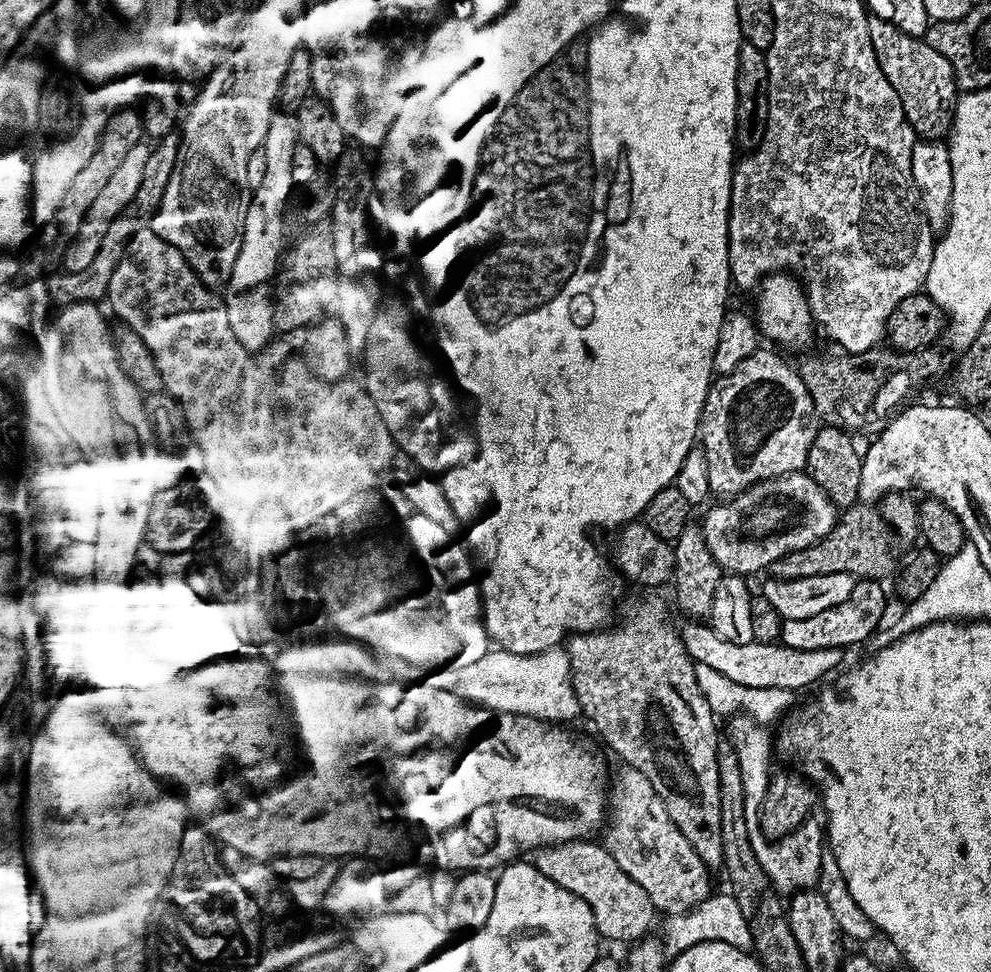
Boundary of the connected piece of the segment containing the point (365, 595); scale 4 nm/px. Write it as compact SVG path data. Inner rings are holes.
M405 516L404 529L392 544L392 564L384 564L384 556L372 548L364 548L353 556L340 556L324 568L324 581L318 589L322 607L343 637L367 644L386 656L397 656L422 670L447 668L457 662L467 666L490 651L490 637L484 629L480 585L472 580L474 560L463 543L455 544L453 533L442 530L438 522L425 516Z

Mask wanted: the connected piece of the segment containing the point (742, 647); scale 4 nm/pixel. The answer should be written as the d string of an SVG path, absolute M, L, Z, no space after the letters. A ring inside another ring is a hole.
M688 622L685 628L679 629L680 637L684 640L686 650L692 655L695 663L705 663L713 670L718 670L719 674L724 674L731 681L741 683L742 686L748 687L766 687L781 688L784 691L795 693L798 688L808 688L811 684L822 679L827 672L835 673L841 667L840 656L841 649L827 648L826 650L794 650L790 646L782 643L774 644L731 644L726 642L726 638L722 638L715 630L704 622Z

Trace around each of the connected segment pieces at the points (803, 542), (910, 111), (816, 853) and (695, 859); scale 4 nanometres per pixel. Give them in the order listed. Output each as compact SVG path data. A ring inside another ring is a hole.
M801 470L799 472L791 472L785 476L775 476L769 480L759 480L757 484L751 484L744 492L739 492L734 497L725 499L723 502L716 502L712 509L704 516L704 524L702 523L702 531L704 534L704 541L706 546L710 546L710 554L714 554L714 558L720 563L721 569L728 574L749 574L748 572L764 572L768 570L771 563L778 558L782 558L784 555L790 554L792 551L803 550L808 546L813 546L814 543L824 538L826 534L829 534L831 528L835 526L838 509L835 504L830 502L830 498L827 494L819 488L819 486L808 477L807 471Z
M883 18L875 21L874 38L880 65L898 98L898 110L913 140L924 144L947 141L960 114L962 89L946 58L917 33L898 30L898 26Z
M745 714L733 715L727 722L729 722L729 737L727 736L727 739L736 751L738 766L744 783L744 806L746 822L750 830L750 846L754 846L754 854L758 858L762 870L766 870L766 878L770 880L772 887L781 894L806 892L815 889L820 882L822 858L826 854L825 825L819 819L816 821L815 818L809 818L780 840L767 840L764 837L760 823L758 823L758 812L770 779L768 758L770 754L772 755L772 744L770 736L768 740L769 729Z
M624 766L621 769L616 785L610 788L612 805L610 819L602 832L604 848L610 858L646 890L657 913L677 916L696 908L713 891L712 880L708 877L709 865L696 853L694 846L690 846L686 834L678 830L647 778L633 768Z

